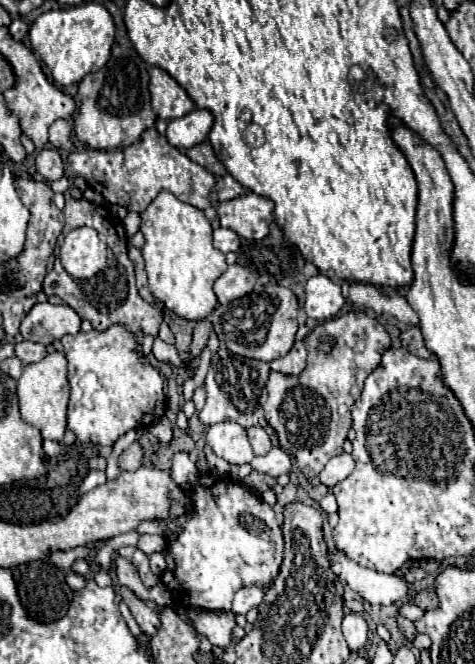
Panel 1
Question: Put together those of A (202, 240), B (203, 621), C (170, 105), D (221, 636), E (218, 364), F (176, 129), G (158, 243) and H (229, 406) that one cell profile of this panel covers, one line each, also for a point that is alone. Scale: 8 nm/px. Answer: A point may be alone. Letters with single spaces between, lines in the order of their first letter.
A G
B D
C
E H
F

